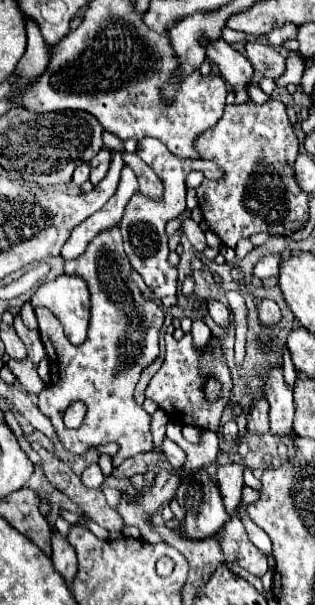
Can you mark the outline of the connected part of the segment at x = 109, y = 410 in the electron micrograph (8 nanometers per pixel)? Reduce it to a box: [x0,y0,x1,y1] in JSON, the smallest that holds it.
[34,227,164,467]

